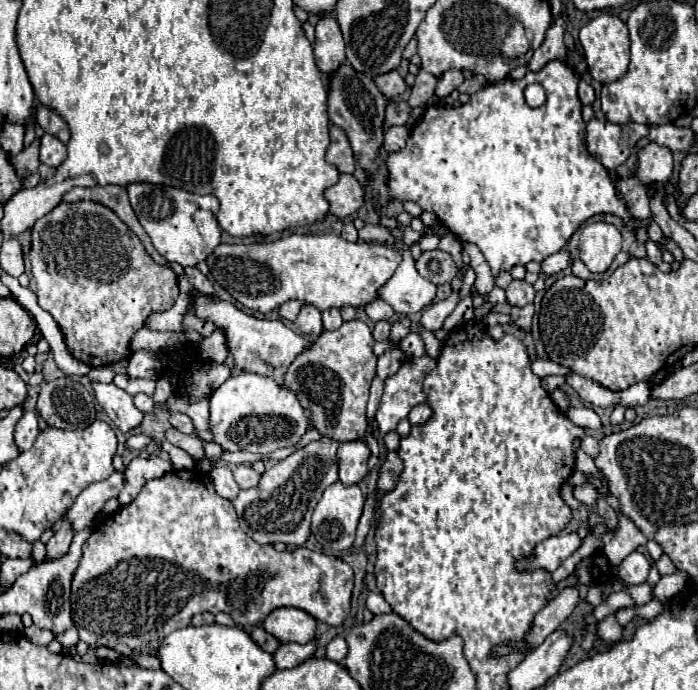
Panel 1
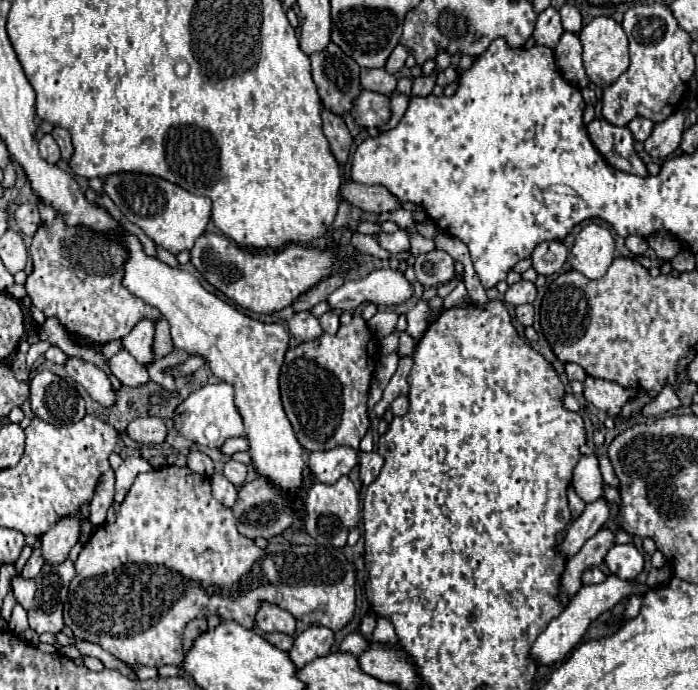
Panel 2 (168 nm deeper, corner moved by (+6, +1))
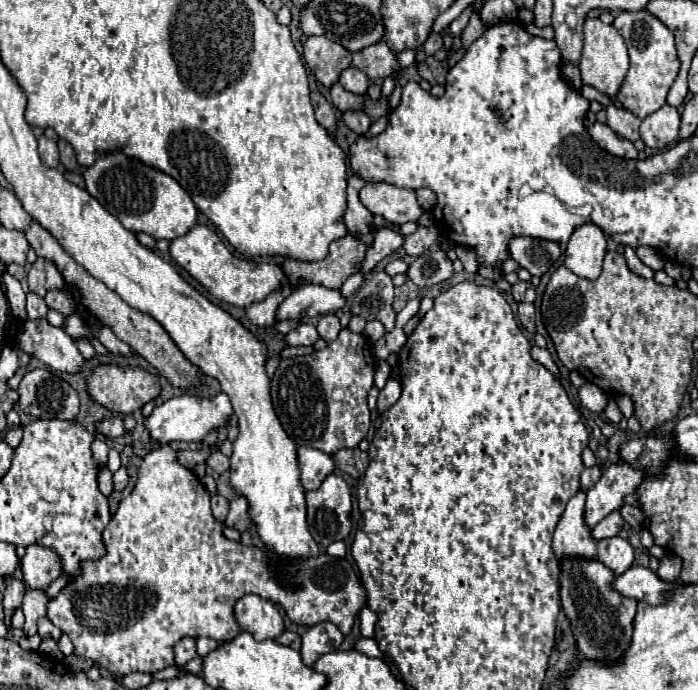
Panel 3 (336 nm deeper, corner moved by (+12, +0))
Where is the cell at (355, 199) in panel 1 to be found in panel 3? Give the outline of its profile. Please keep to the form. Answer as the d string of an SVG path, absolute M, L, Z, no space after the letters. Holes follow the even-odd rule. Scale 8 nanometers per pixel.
M386 181L366 183L360 191L360 201L370 213L380 215L390 223L416 223L424 213L412 189L402 189Z

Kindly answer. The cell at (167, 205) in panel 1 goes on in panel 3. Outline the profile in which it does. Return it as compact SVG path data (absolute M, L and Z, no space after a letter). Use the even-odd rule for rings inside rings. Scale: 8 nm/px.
M122 151L98 157L94 165L86 167L84 181L88 193L98 199L98 203L112 215L116 215L126 229L134 233L144 231L154 239L174 241L196 225L198 209L192 203L190 195L180 187L180 183L170 175L124 155Z

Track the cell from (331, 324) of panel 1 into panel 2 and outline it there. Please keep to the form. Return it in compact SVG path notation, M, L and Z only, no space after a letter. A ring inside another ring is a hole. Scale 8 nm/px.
M330 310L330 312L322 314L322 316L320 316L320 324L322 324L324 332L336 334L336 330L338 330L338 326L340 326L338 318L340 318L340 312L336 312L336 310Z

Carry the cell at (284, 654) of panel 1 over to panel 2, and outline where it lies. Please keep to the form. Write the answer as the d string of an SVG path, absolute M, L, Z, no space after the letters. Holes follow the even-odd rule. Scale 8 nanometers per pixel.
M310 626L294 638L294 646L288 650L290 660L296 668L302 668L318 656L326 656L334 644L334 632L324 626Z

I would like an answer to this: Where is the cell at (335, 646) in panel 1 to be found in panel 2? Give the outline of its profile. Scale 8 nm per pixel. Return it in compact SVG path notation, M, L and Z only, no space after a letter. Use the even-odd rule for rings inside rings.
M352 632L352 634L348 634L344 640L342 640L342 644L340 644L340 652L348 652L348 654L354 654L354 656L358 656L362 650L366 650L366 644L368 644L368 640L362 636L362 634L356 634L356 632Z

